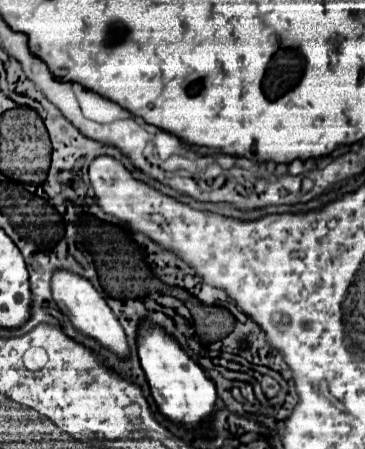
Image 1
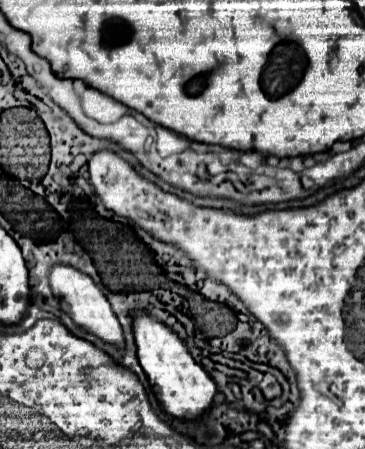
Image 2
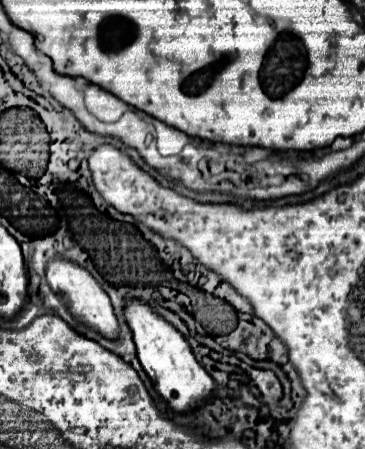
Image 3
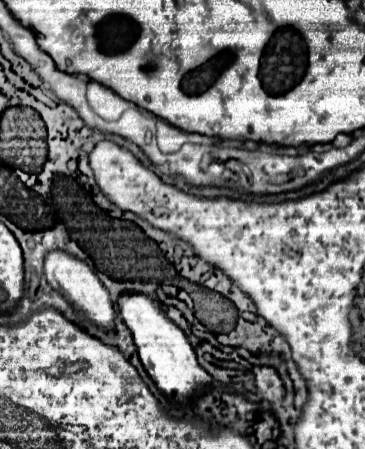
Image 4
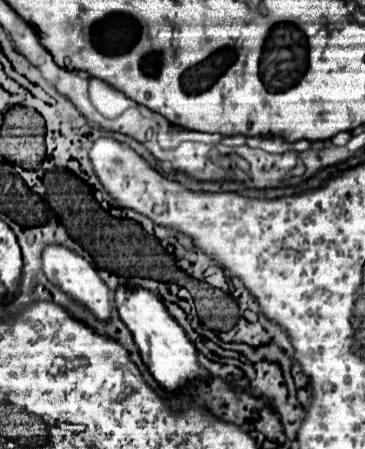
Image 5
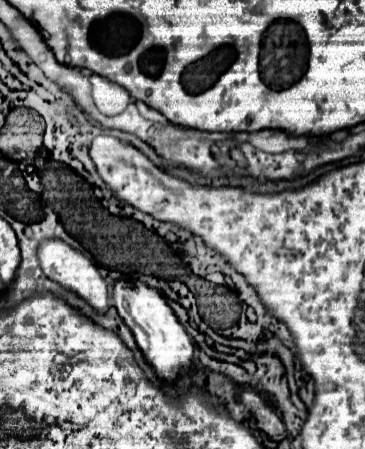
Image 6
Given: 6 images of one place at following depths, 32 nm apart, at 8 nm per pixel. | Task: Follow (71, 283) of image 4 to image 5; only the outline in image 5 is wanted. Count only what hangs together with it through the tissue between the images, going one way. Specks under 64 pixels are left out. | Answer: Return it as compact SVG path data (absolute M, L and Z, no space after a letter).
M46 246L46 250L42 252L42 270L54 286L58 286L72 300L80 302L84 308L88 308L96 320L102 320L102 322L110 320L110 312L112 312L110 290L100 280L94 266L88 264L82 256L78 256L76 252L68 250L68 248L62 248L62 246Z

